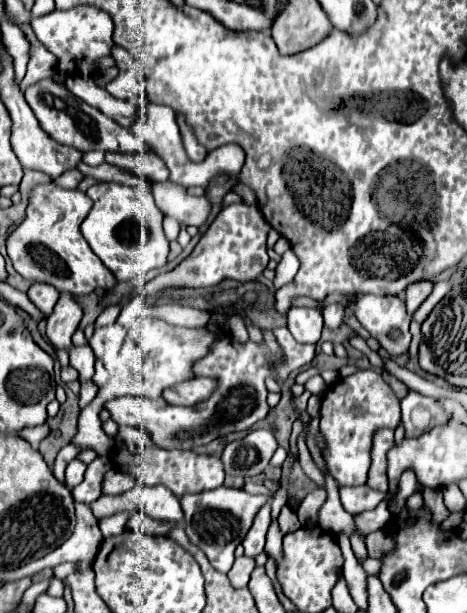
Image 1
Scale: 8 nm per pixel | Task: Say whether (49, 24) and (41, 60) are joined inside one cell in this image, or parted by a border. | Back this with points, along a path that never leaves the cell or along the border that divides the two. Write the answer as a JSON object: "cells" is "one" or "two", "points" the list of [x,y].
{"cells":"two","points":[[30,24],[36,39],[50,53],[57,57],[58,73]]}

